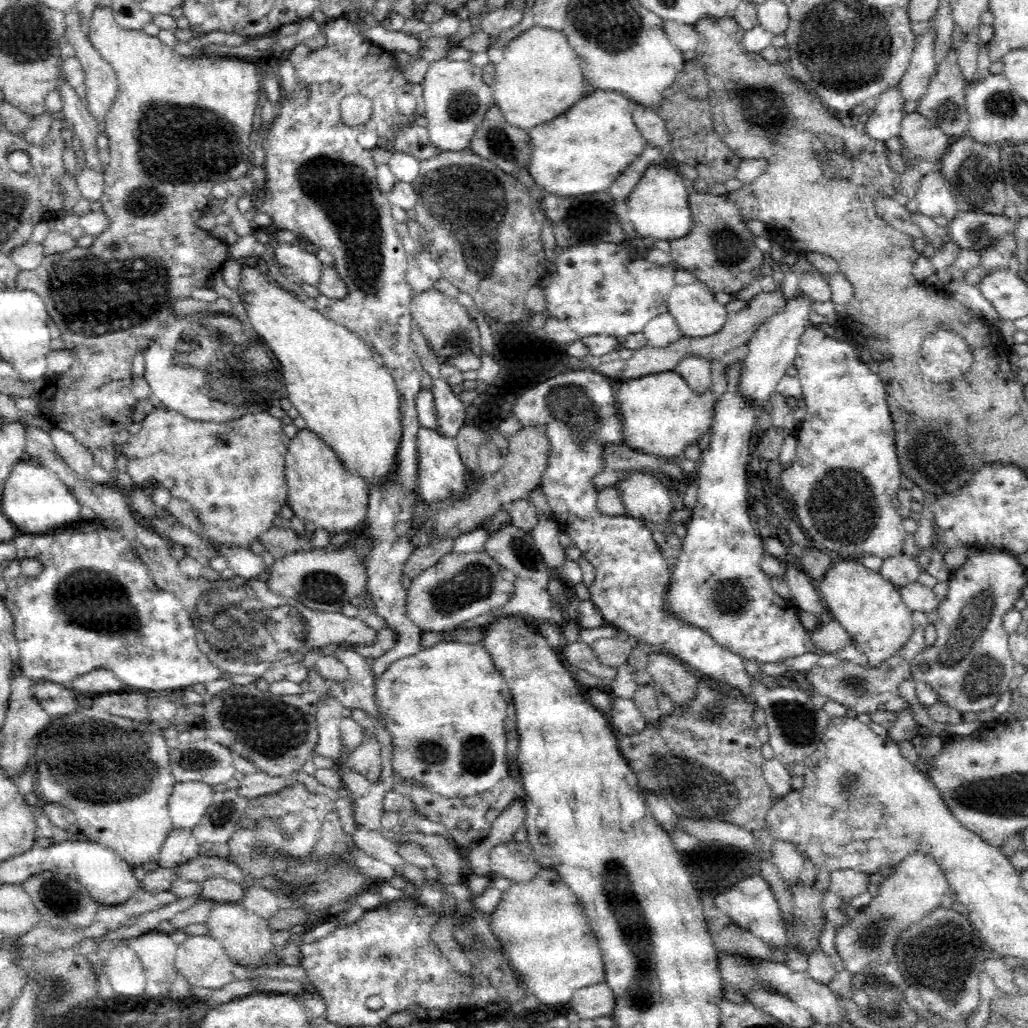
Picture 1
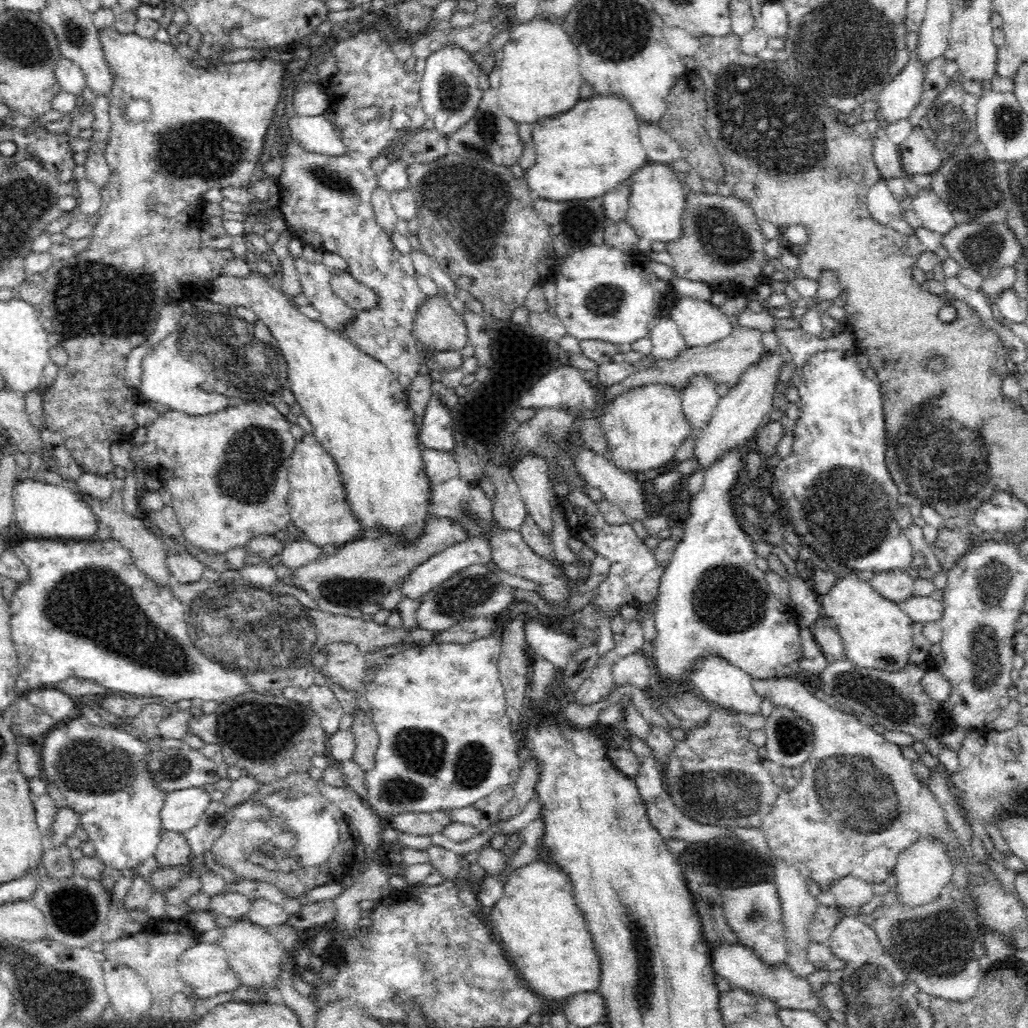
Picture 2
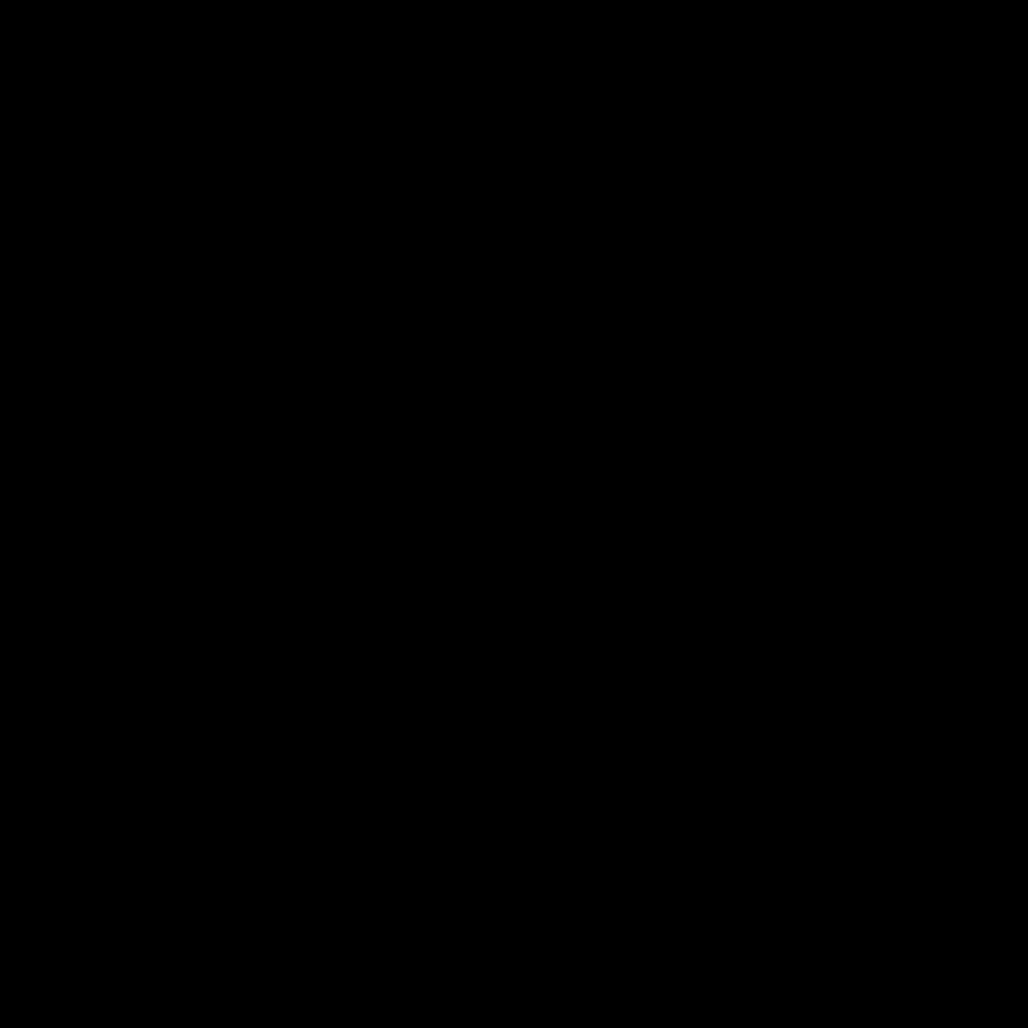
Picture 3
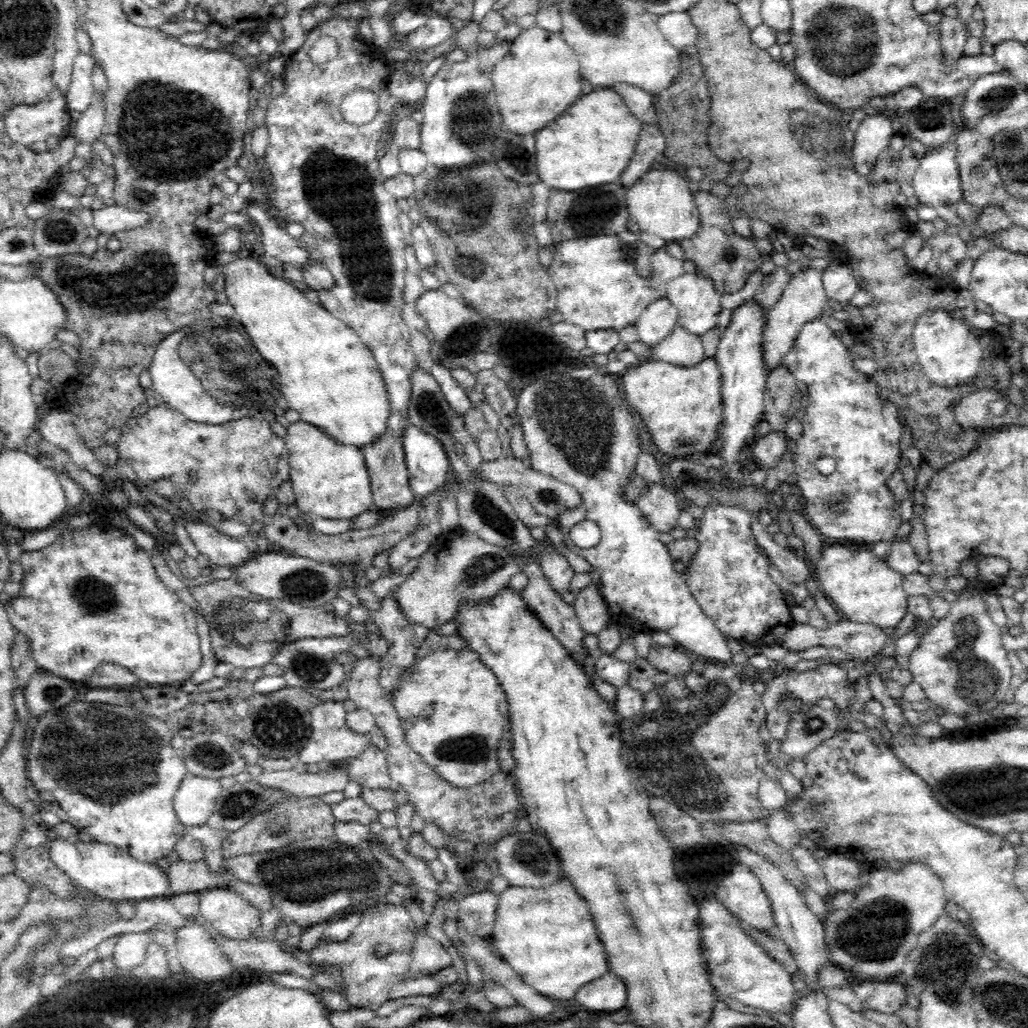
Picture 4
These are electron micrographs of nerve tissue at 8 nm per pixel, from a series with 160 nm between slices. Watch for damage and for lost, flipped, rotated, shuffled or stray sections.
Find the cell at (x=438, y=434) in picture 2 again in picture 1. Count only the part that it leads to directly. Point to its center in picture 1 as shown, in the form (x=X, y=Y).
(x=451, y=410)

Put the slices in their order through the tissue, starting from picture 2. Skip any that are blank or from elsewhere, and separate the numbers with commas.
2, 1, 4

